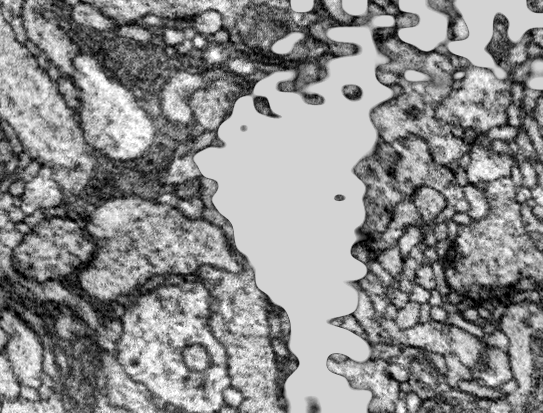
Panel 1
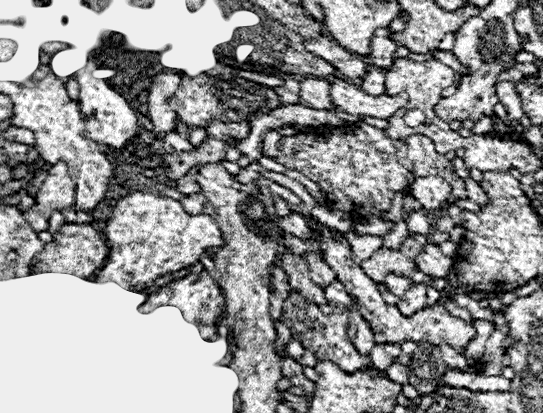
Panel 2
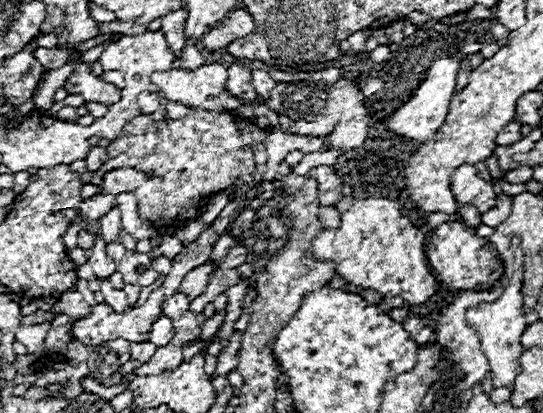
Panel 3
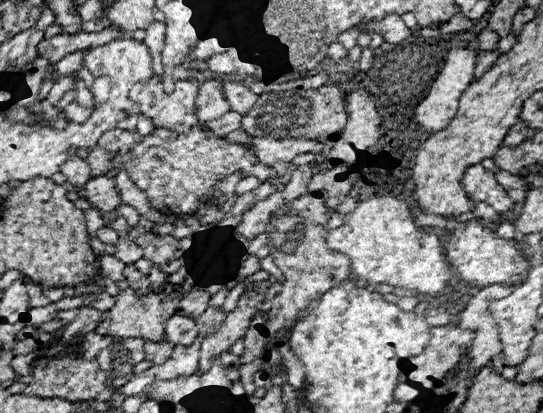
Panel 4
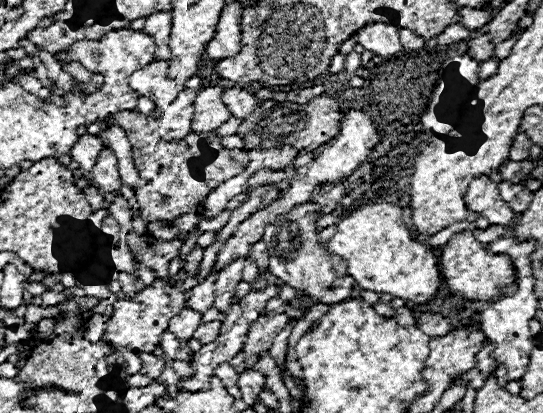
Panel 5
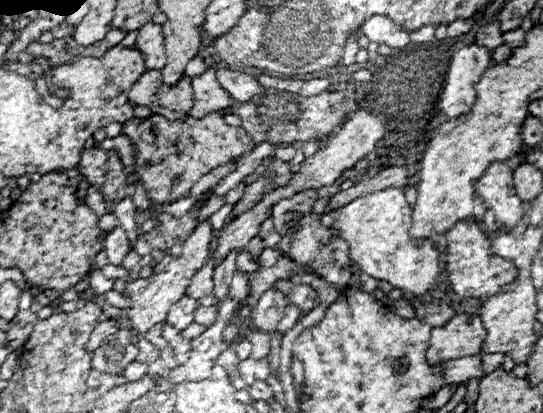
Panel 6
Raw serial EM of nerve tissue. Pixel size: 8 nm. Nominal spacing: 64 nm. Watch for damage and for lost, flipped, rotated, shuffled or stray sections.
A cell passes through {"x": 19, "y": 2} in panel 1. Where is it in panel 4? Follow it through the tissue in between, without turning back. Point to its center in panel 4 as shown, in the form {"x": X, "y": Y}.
{"x": 525, "y": 13}

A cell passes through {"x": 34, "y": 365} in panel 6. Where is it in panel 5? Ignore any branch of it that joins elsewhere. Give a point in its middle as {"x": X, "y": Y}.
{"x": 60, "y": 357}

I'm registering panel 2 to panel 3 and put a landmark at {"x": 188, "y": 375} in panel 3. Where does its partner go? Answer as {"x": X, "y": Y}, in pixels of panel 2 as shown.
{"x": 336, "y": 384}

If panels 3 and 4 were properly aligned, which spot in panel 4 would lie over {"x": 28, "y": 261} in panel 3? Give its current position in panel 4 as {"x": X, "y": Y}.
{"x": 50, "y": 253}

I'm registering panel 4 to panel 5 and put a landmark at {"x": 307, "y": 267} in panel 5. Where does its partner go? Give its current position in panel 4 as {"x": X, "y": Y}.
{"x": 308, "y": 257}

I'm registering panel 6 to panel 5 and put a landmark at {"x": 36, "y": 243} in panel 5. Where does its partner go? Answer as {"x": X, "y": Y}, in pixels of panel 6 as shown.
{"x": 40, "y": 259}

